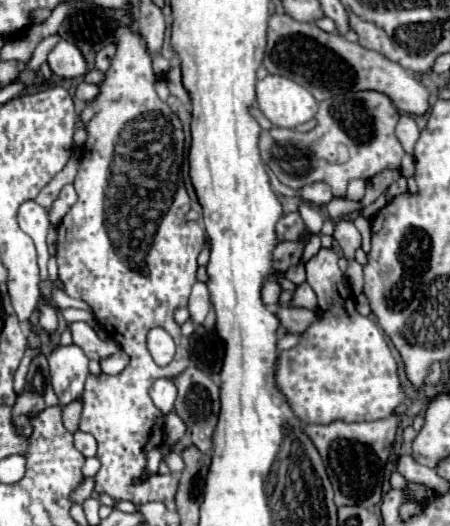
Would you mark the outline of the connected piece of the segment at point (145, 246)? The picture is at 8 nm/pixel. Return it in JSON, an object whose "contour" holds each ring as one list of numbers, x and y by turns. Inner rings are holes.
{"contour":[[118,28,116,46,118,46,116,56,106,72,106,80,100,84,98,98,90,102,82,112,82,122,88,132,88,140,86,140,88,156,82,160,78,176,74,180,78,202,70,208,70,212,64,216,64,220,58,226,56,258,58,258,58,274,60,280,64,282,64,292,68,296,84,300,92,308,98,324,104,326,108,336,114,342,118,342,122,350,130,356,130,364,124,368,122,374,118,376,100,374,98,378,90,374,86,380,86,388,82,396,84,410,80,418,80,430,90,432,98,442,96,456,102,462,102,466,94,476,96,492,100,494,106,492,116,500,130,500,134,504,146,504,158,500,164,502,168,510,174,510,174,494,178,488,178,480,172,474,168,476,154,474,142,484,132,484,132,480,138,478,146,466,144,446,150,438,152,426,164,420,160,410,156,410,154,402,150,400,148,390,156,378,176,376,180,368,188,366,188,350,182,342,180,326,174,322,172,314,176,306,188,304,190,288,196,282,196,270,198,270,196,258,204,246,206,232,200,224,186,222,186,212,190,210,190,196,184,188,184,178,182,178,184,132,176,114,172,114,168,104,162,102,154,90,156,74,152,70,152,60,150,54,146,52,144,40,138,34,134,34,130,28],[154,326,164,328,176,342,176,356,164,368,158,366,152,360,150,352,146,350,146,334]]}

